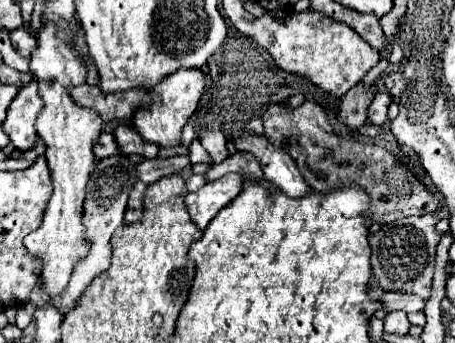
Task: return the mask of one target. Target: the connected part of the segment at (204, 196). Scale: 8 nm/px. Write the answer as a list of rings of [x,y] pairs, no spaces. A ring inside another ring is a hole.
[[[231,174],[215,182],[207,182],[197,192],[189,192],[185,196],[185,206],[189,210],[189,216],[199,230],[205,230],[207,224],[215,218],[215,214],[241,192],[241,182],[243,176]]]

